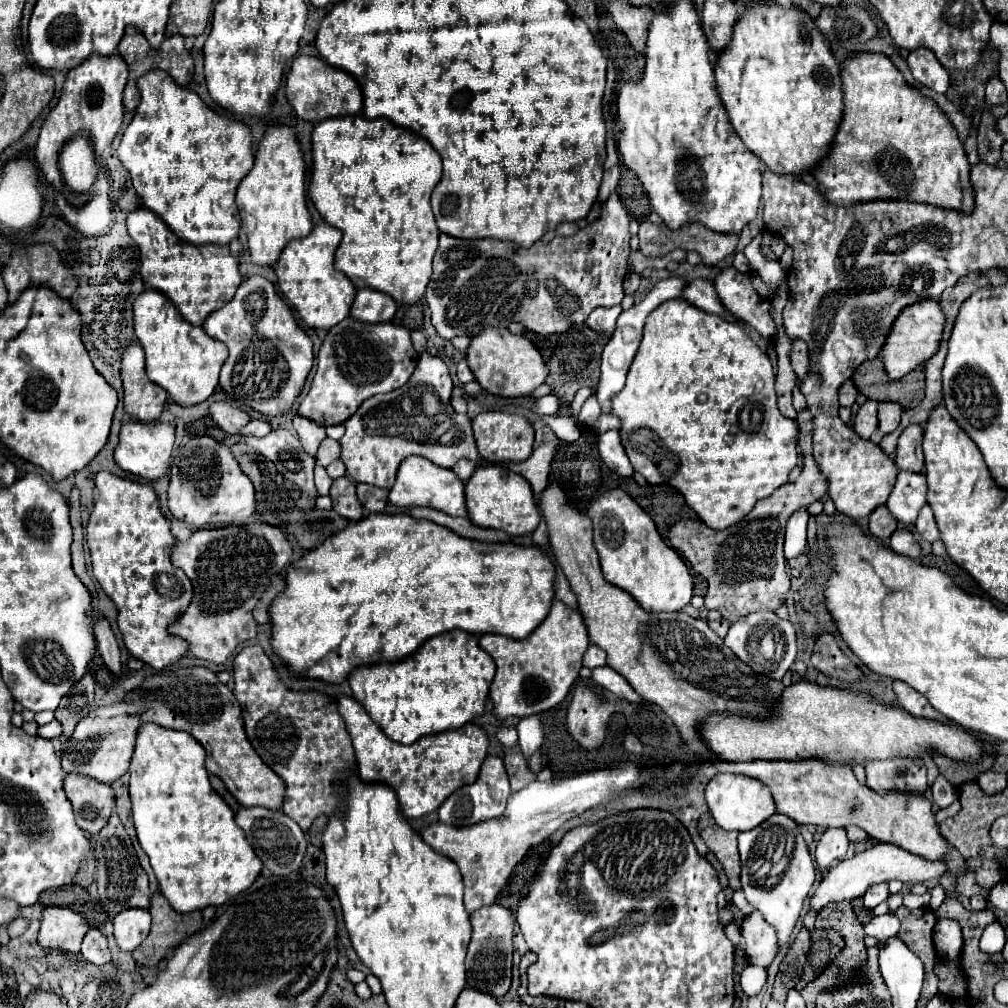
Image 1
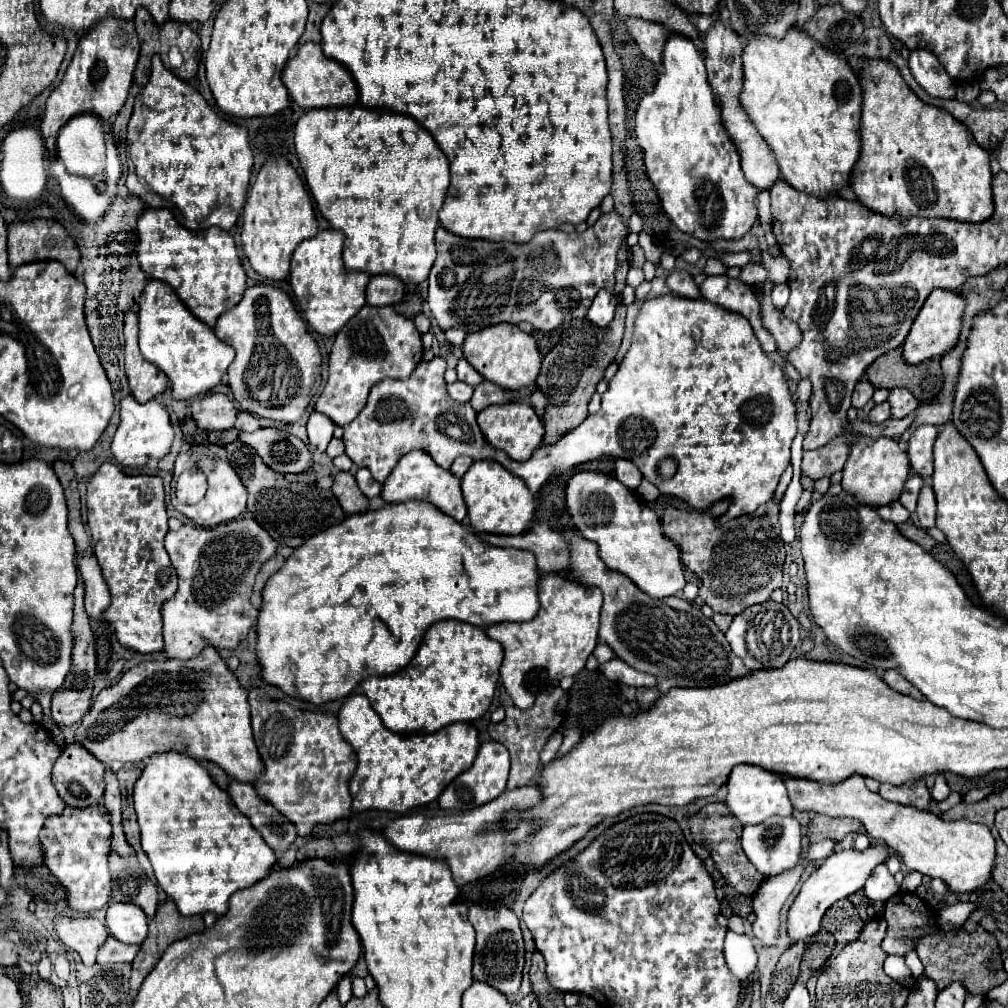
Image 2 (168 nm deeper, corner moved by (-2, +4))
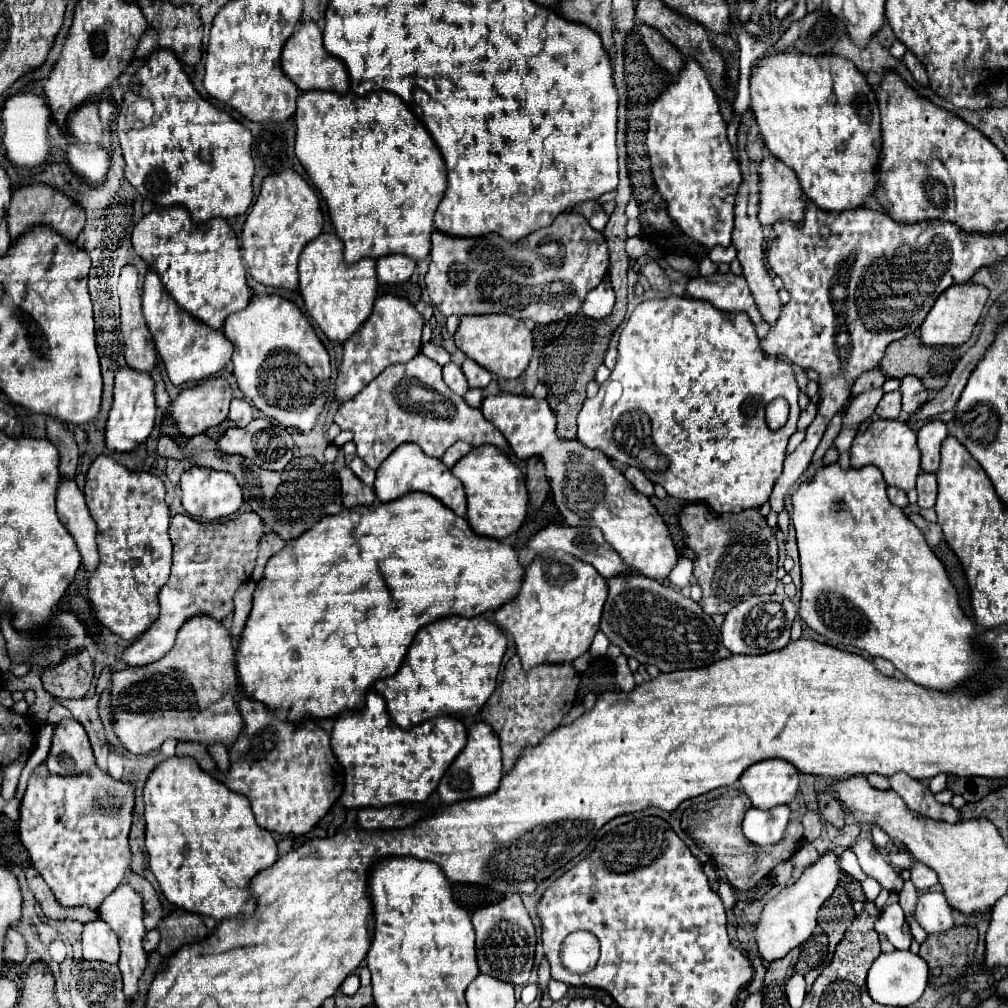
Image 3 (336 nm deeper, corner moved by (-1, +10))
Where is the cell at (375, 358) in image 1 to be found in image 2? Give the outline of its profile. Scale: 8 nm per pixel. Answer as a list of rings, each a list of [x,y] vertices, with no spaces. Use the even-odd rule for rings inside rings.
[[[365,305],[335,335],[329,353],[329,379],[315,401],[315,411],[327,415],[335,425],[347,425],[357,417],[375,383],[383,379],[407,379],[421,359],[421,335],[411,319],[395,313],[391,307],[377,309]]]

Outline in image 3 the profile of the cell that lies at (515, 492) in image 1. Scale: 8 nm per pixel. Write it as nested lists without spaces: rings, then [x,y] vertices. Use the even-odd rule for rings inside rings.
[[[494,445],[474,447],[470,453],[460,457],[460,461],[456,461],[450,471],[464,485],[468,499],[466,519],[474,533],[500,541],[520,529],[526,519],[528,491],[520,469],[510,461],[506,453],[500,453],[500,449],[494,449]]]

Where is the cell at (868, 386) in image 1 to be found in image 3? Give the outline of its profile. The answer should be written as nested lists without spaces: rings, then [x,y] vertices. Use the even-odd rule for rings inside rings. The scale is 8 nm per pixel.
[[[910,333],[910,337],[902,337],[898,341],[894,341],[892,345],[888,345],[886,355],[880,363],[880,371],[884,371],[886,377],[906,377],[906,375],[916,375],[930,391],[940,391],[946,387],[948,377],[954,369],[954,365],[958,363],[958,349],[956,347],[928,347],[924,343],[920,343],[920,335],[918,333]]]

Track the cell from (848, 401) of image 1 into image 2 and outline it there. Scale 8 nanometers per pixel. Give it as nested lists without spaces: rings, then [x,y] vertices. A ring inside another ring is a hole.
[[[859,379],[855,385],[855,391],[853,391],[853,407],[855,409],[863,407],[871,399],[873,391],[875,391],[875,387],[867,379]]]

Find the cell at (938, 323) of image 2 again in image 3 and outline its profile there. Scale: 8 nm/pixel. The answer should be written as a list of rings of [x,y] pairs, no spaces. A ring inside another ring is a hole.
[[[964,283],[964,285],[952,285],[948,287],[930,309],[926,321],[920,327],[920,339],[924,345],[962,345],[966,343],[974,327],[982,315],[982,307],[988,301],[988,289],[984,285],[976,283]]]

